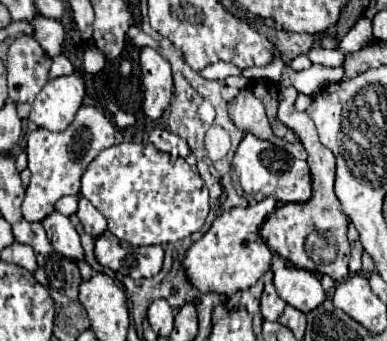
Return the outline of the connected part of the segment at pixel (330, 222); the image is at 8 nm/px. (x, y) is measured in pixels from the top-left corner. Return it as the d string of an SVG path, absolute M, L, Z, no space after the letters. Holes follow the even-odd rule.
M281 88L279 90L279 120L295 132L295 136L301 140L301 144L307 150L307 162L311 168L313 178L313 196L303 204L283 204L277 208L267 222L261 226L259 234L265 238L267 244L271 244L271 250L281 254L281 258L293 262L297 268L329 274L333 280L345 280L349 276L347 262L349 262L349 241L347 239L347 224L349 220L341 212L341 204L333 192L335 184L335 156L329 148L325 148L319 138L317 130L313 126L313 120L307 116L307 112L295 110L295 88ZM319 234L317 238L313 238ZM311 242L319 242L317 248Z

